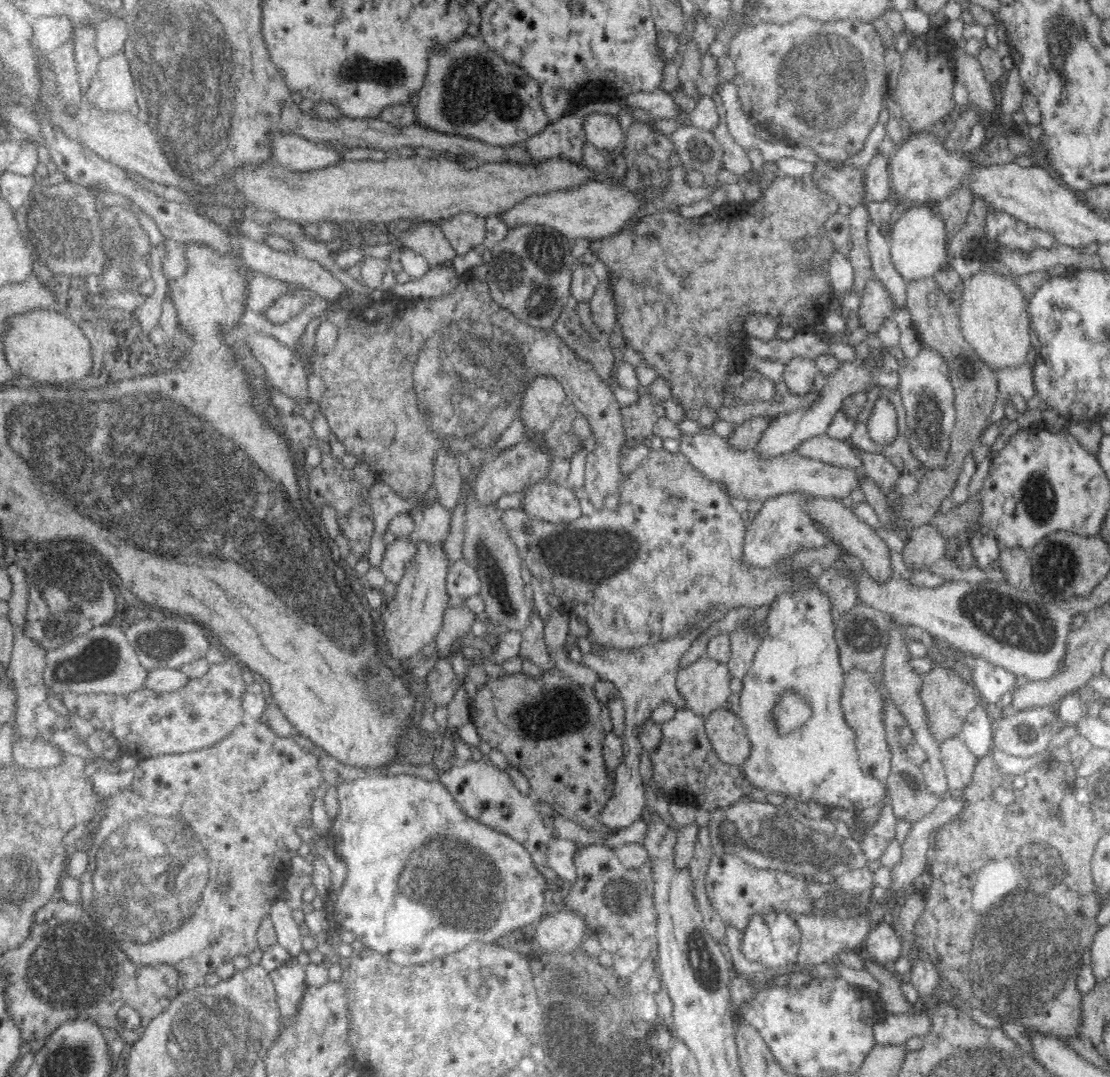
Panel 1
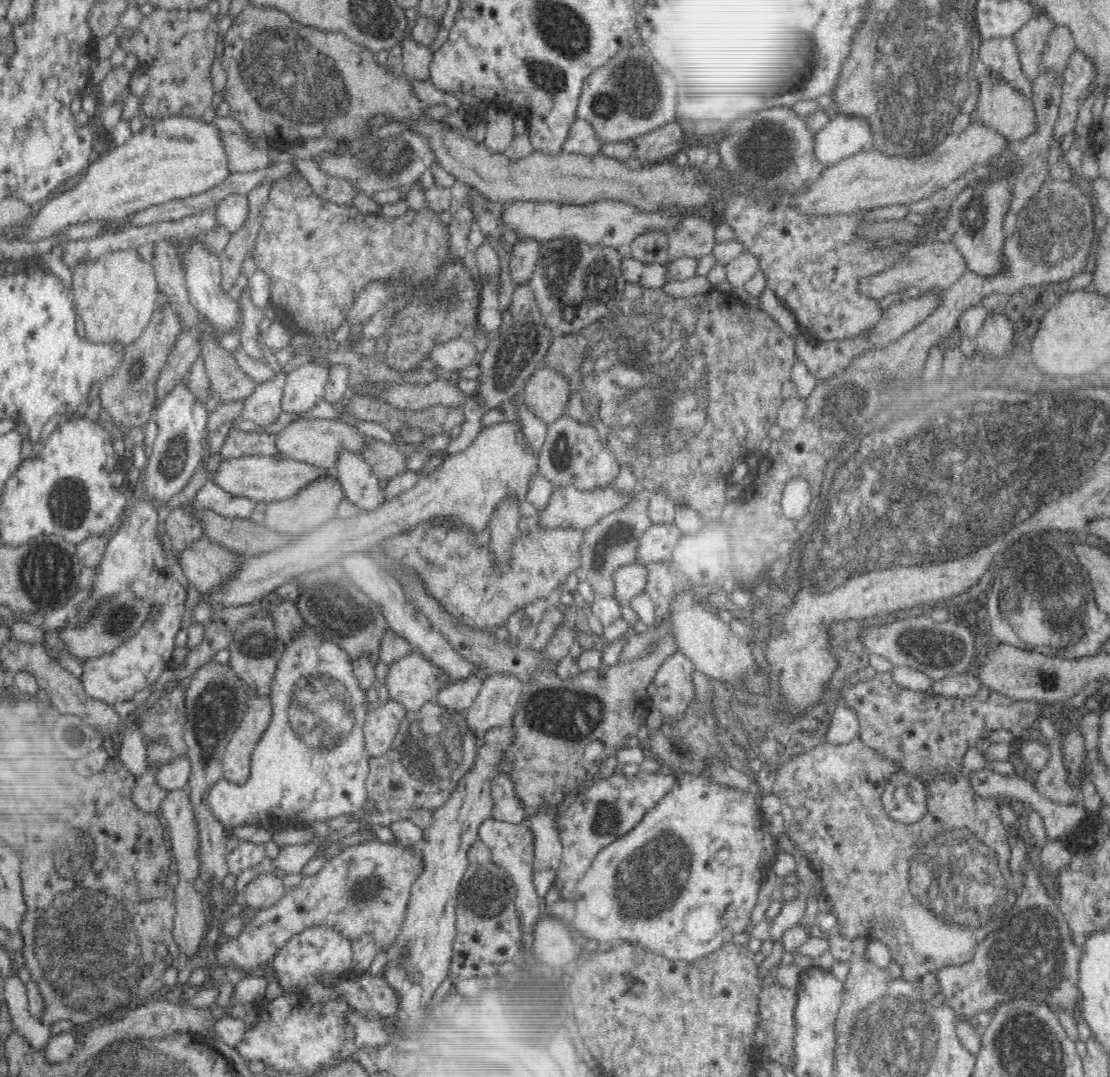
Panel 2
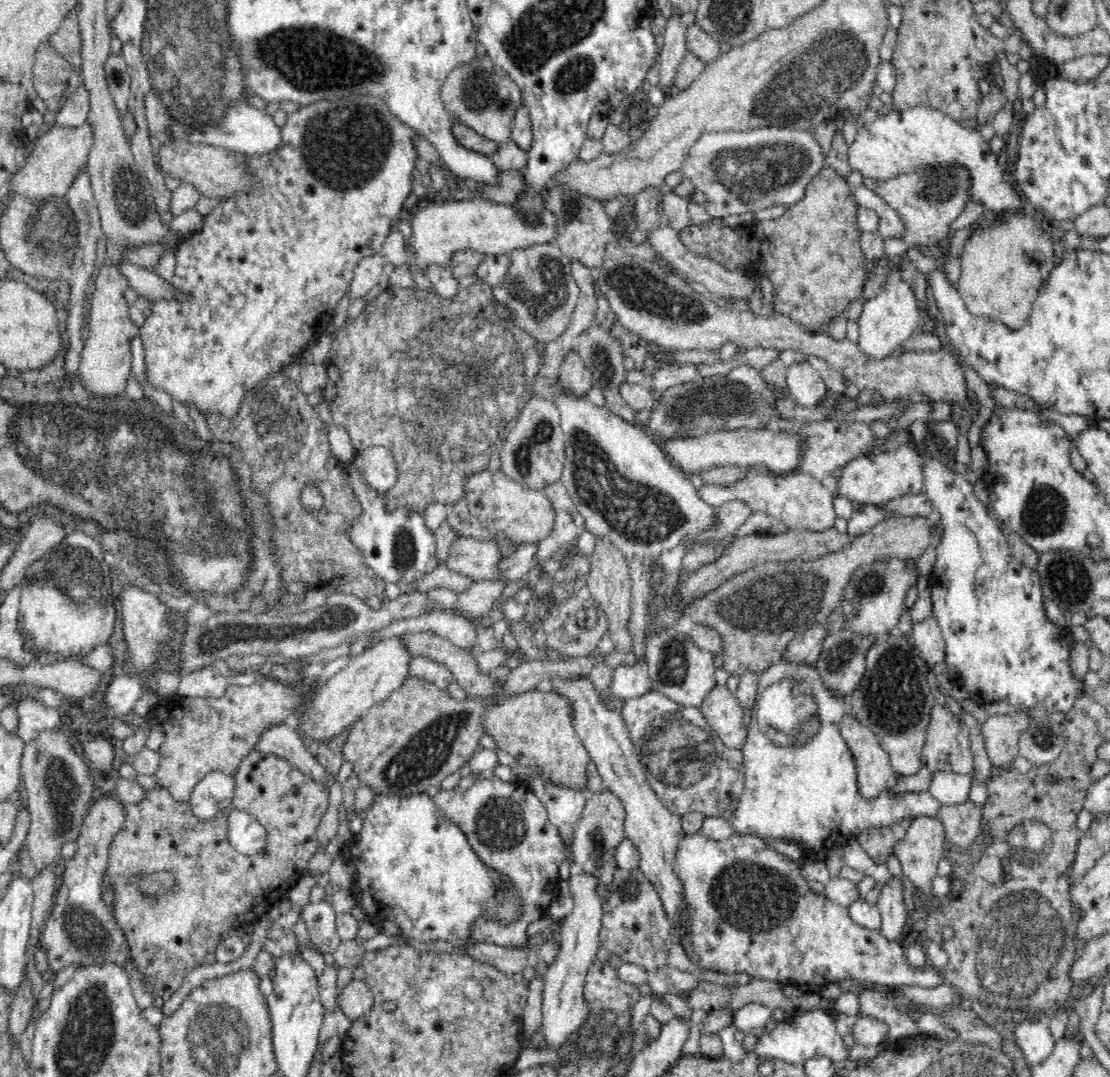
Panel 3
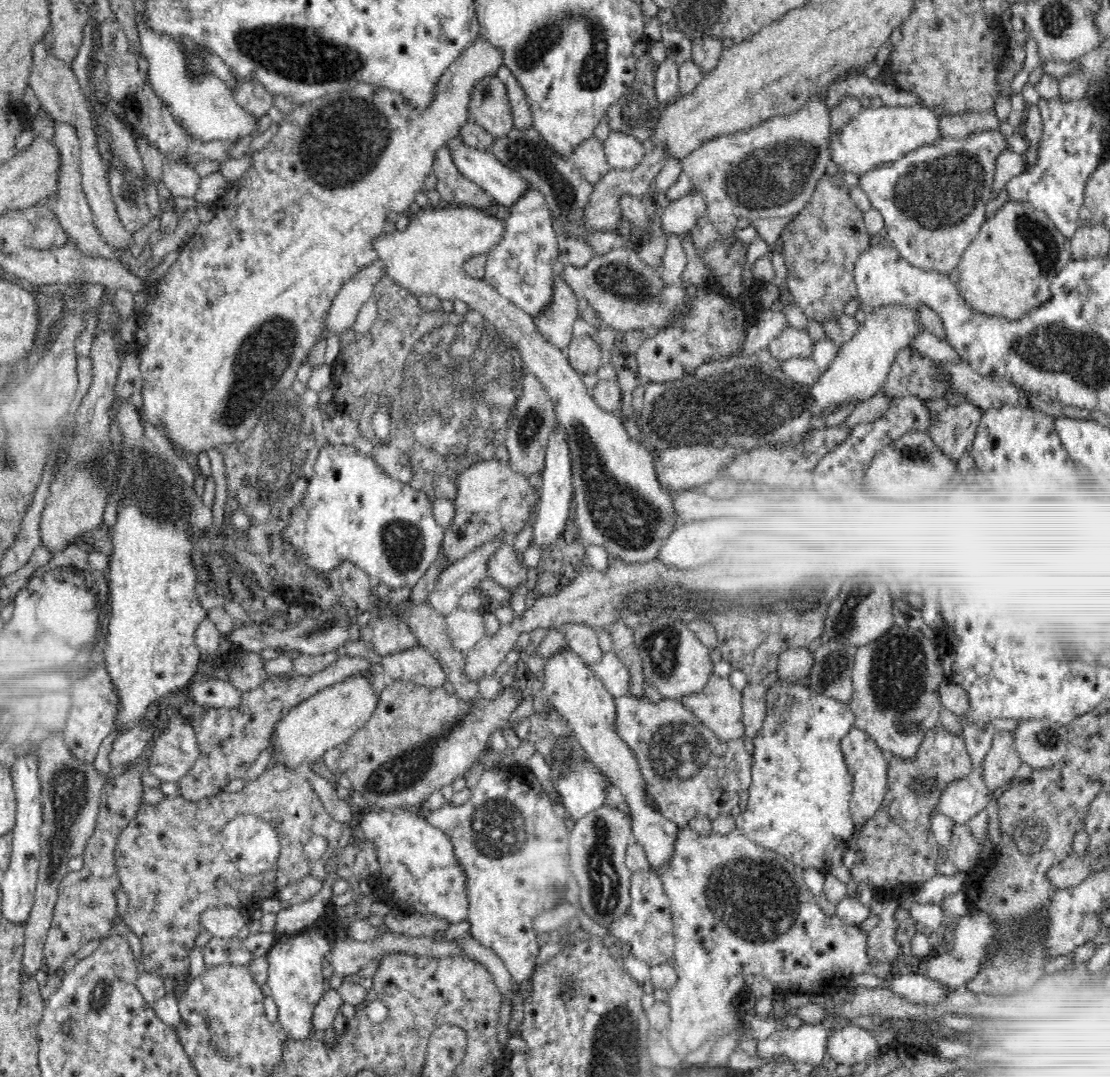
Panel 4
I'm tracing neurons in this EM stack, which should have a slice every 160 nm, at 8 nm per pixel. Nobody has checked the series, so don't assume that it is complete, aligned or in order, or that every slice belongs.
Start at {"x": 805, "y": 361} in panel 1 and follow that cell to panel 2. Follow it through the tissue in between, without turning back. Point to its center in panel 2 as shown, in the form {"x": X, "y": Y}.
{"x": 304, "y": 387}

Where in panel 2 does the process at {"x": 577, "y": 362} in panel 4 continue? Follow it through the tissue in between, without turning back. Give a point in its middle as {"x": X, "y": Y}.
{"x": 546, "y": 395}

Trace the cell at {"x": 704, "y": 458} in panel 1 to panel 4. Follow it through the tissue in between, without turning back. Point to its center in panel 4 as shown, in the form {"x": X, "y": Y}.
{"x": 912, "y": 469}

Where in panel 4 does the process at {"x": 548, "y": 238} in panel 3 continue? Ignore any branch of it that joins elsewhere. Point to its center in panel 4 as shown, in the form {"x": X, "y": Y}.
{"x": 620, "y": 505}

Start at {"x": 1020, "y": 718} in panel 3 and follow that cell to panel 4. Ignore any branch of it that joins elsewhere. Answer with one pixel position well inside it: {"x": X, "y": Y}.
{"x": 1002, "y": 762}

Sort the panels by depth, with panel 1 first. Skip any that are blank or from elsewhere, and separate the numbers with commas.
1, 2, 3, 4

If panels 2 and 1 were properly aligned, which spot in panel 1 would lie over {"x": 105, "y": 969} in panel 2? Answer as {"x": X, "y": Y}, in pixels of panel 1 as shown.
{"x": 1004, "y": 969}

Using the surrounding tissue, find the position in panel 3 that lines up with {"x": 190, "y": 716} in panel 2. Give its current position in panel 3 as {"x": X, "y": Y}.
{"x": 919, "y": 716}

